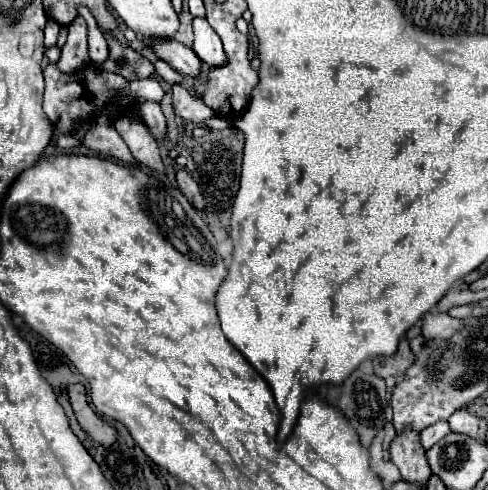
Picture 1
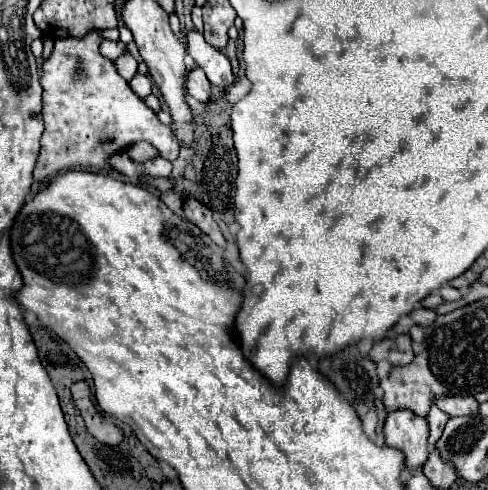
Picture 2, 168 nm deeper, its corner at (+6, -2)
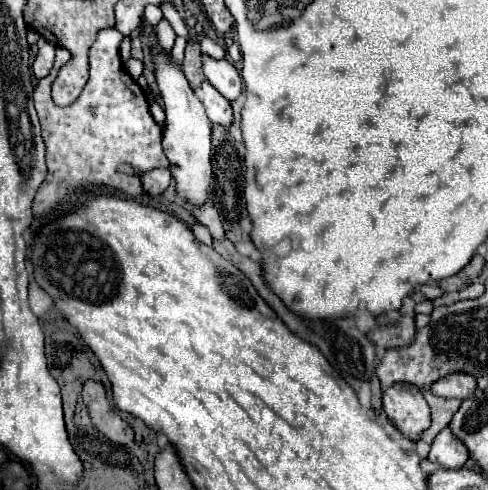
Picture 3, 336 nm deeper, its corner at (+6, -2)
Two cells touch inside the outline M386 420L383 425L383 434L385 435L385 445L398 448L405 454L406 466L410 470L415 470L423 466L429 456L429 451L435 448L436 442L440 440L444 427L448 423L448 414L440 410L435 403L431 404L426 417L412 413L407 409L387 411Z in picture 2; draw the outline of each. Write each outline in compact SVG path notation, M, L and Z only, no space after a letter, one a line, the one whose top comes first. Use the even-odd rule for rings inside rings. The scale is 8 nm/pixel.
M435 403L431 404L431 409L429 409L427 416L425 417L429 423L429 449L435 448L436 442L440 440L444 427L448 423L448 414L445 414L443 410L440 410Z
M407 409L387 412L383 425L385 445L398 448L405 454L408 469L415 470L422 467L430 451L428 420Z

